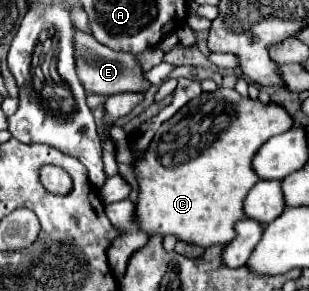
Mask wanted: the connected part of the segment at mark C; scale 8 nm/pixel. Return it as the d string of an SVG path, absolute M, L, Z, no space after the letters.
M219 87L213 93L201 93L201 97L187 103L187 107L179 111L179 115L173 115L169 121L165 121L151 141L147 155L133 161L131 169L139 183L139 195L133 213L135 225L149 237L175 235L179 241L203 249L229 243L235 237L233 225L243 219L243 199L247 191L259 181L259 177L251 169L253 155L267 139L285 133L291 125L293 119L283 107L273 103L261 105L259 101L241 97L235 89Z

